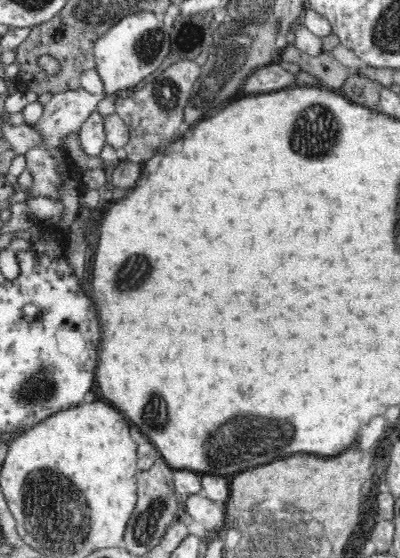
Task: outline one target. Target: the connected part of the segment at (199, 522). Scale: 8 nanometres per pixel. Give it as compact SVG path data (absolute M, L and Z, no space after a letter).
M202 493L189 494L187 497L187 510L181 511L181 514L191 521L196 529L205 529L209 533L222 530L225 523L225 509L222 503L215 503Z

